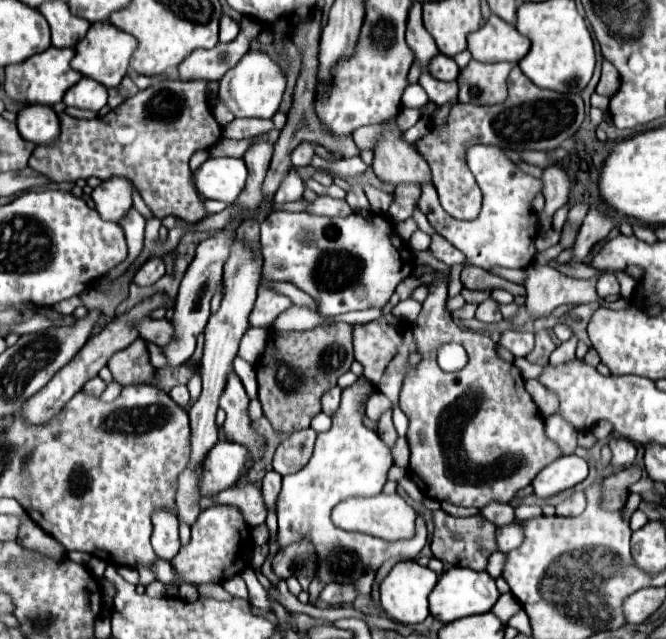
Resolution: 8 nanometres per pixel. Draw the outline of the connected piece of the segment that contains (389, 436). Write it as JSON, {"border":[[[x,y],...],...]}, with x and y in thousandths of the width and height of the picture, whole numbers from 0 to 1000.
{"border":[[[583,642],[583,645],[571,654],[571,660],[568,660],[568,679],[571,679],[571,685],[574,685],[583,698],[589,698],[589,695],[595,692],[598,679],[595,679],[595,673],[592,673],[592,667],[589,667],[589,642]]]}

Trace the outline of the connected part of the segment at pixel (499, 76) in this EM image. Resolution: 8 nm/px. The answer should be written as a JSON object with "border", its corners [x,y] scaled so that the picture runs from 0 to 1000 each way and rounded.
{"border":[[[706,94],[700,106],[688,116],[688,160],[739,166],[760,156],[760,125],[772,100],[748,97],[727,100],[718,94]]]}

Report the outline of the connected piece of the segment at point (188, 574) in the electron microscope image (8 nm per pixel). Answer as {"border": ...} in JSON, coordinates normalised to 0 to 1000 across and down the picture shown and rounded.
{"border":[[[324,789],[309,795],[297,814],[288,820],[288,839],[279,854],[270,858],[267,870],[255,879],[270,908],[285,914],[306,914],[306,911],[324,911],[333,914],[336,908],[360,898],[375,886],[381,845],[378,833],[360,801],[351,789]]]}

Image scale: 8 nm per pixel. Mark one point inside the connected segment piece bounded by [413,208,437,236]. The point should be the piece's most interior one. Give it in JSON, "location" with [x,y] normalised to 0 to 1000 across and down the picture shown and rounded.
{"location":[631,341]}

